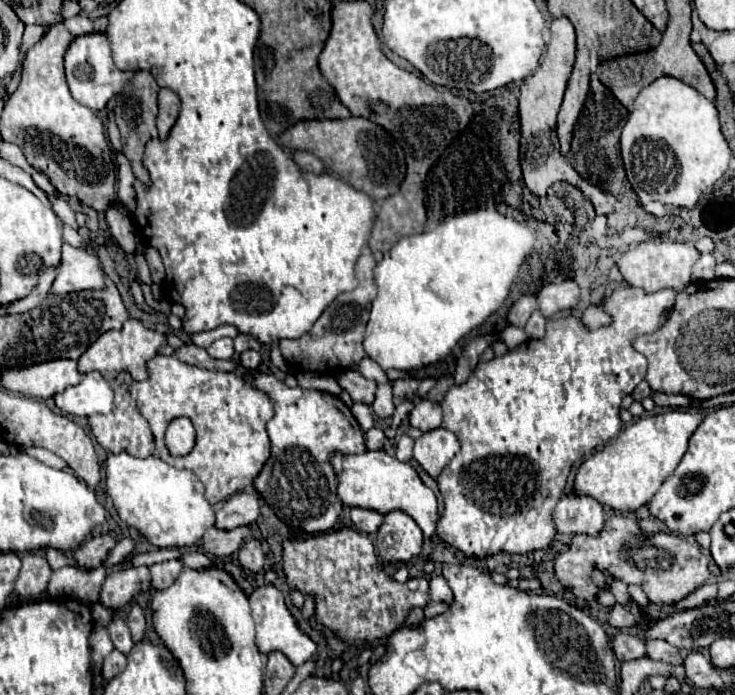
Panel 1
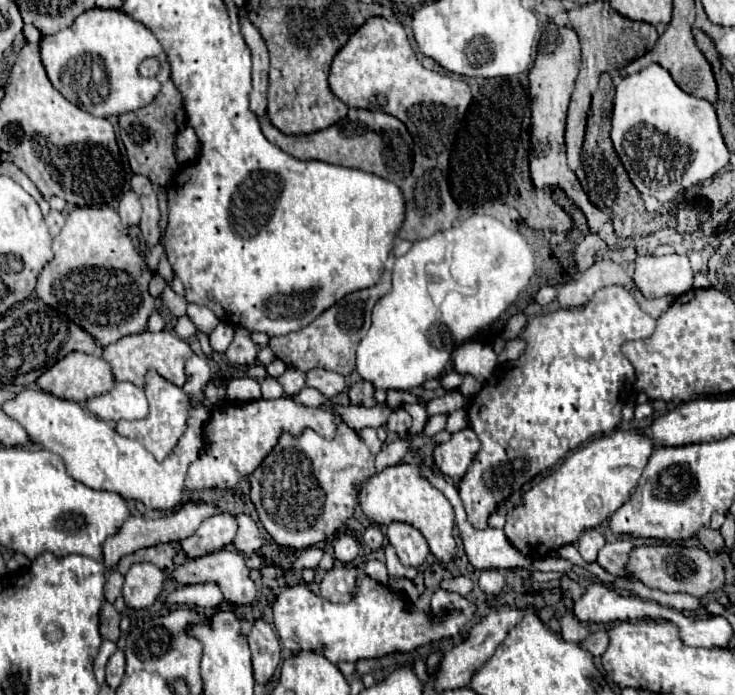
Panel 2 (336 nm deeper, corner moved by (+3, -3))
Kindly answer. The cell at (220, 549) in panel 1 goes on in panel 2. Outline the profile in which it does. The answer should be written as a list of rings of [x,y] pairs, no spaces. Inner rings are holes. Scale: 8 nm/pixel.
[[[171,543],[139,549],[139,551],[131,553],[131,555],[125,555],[119,561],[119,573],[125,575],[133,563],[141,563],[141,561],[149,561],[149,563],[155,563],[159,569],[167,569],[167,567],[173,565],[173,559],[175,559],[177,553],[179,553],[179,549],[175,545],[171,545]]]

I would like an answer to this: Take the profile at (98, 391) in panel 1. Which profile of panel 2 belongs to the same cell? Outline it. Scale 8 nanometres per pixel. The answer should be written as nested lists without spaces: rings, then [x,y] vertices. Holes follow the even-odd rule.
[[[115,383],[111,391],[91,397],[85,405],[103,421],[143,419],[149,413],[149,403],[143,389],[133,383]]]

